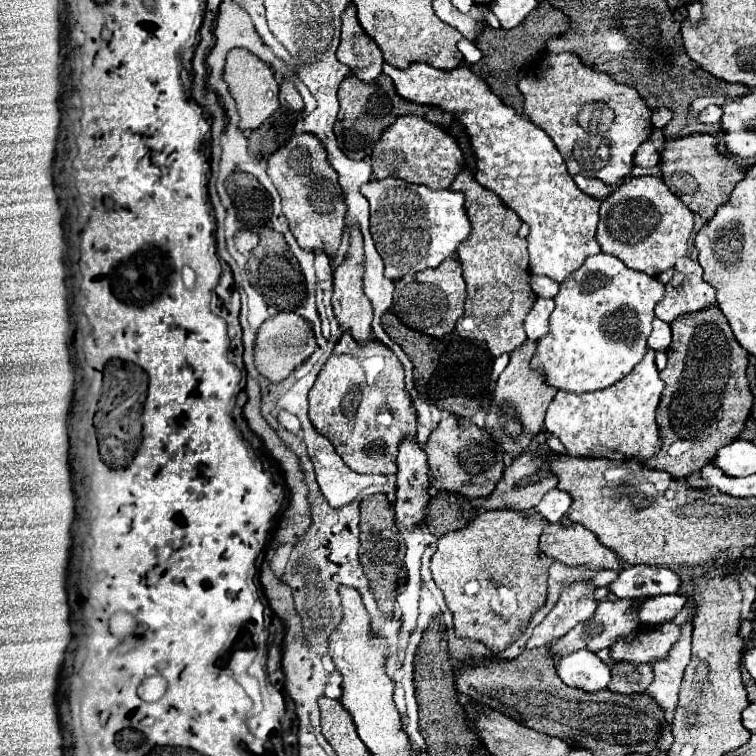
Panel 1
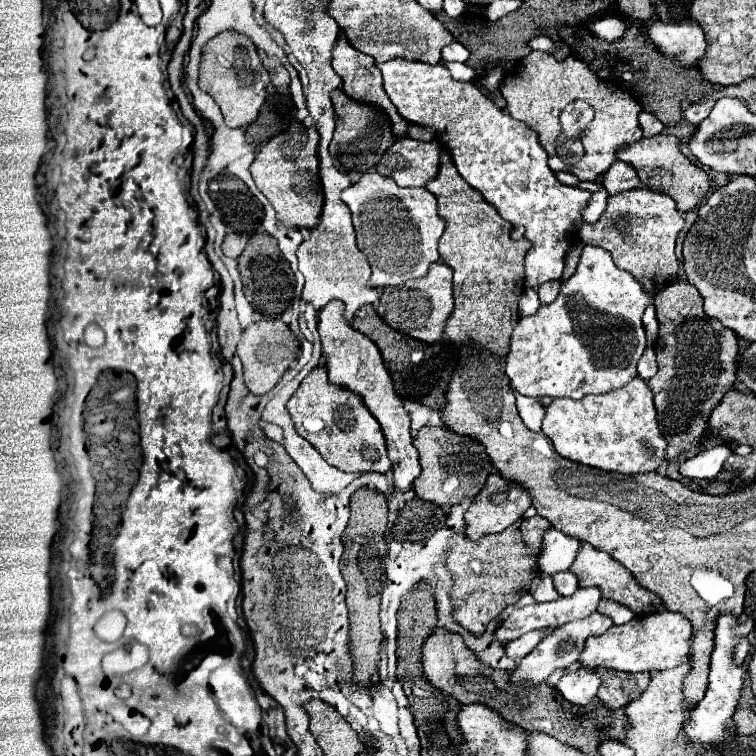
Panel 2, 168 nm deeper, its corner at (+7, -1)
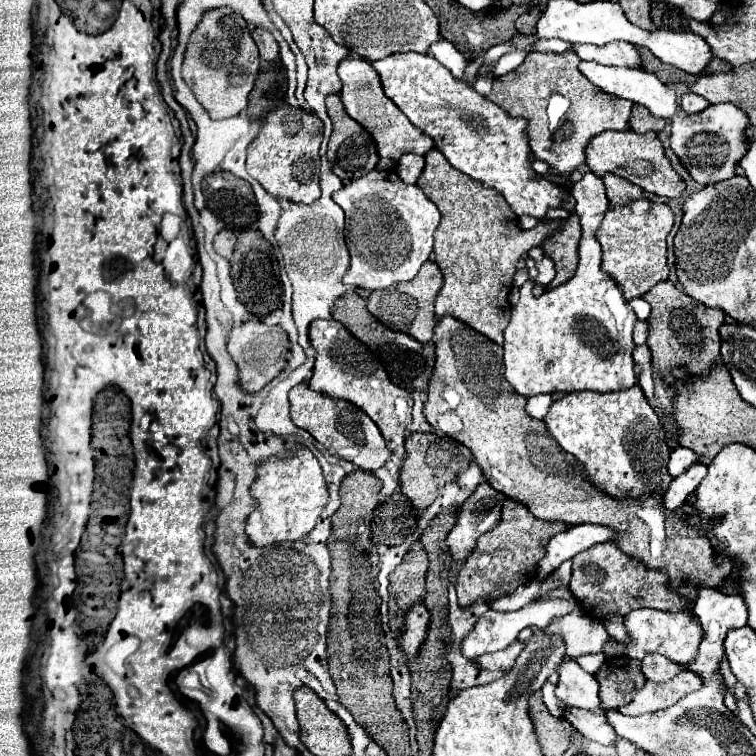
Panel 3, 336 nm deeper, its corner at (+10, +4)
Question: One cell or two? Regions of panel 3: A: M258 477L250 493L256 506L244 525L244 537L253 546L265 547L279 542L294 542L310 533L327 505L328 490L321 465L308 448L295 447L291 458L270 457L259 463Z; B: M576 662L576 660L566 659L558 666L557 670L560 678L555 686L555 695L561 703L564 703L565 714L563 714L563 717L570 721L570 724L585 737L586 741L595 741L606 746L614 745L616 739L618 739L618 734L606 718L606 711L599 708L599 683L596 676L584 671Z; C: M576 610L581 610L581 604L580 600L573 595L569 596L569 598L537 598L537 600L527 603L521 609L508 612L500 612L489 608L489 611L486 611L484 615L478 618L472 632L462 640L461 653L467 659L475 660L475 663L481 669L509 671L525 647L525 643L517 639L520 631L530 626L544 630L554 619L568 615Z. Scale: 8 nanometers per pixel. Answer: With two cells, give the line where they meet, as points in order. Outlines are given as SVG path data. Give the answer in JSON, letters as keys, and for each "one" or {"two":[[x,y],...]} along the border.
{"A":"one","B":{"two":[[565,708],[576,706],[588,710],[599,709]]},"C":{"two":[[516,639],[499,650],[487,652],[474,659]]}}

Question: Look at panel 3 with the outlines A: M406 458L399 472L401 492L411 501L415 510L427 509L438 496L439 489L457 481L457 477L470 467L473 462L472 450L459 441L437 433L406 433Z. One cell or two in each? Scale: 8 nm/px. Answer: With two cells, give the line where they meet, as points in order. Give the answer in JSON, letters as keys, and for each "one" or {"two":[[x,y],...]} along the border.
{"A":"one"}

